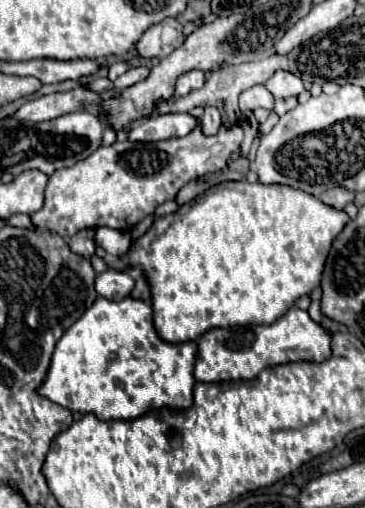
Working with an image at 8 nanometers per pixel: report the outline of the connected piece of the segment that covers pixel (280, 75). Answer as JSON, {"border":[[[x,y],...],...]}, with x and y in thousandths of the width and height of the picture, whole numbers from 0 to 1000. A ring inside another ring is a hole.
{"border":[[[762,140],[740,159],[729,159],[729,175],[756,191],[756,195],[784,195],[784,191],[816,191],[833,179],[827,156],[789,144],[789,140]]]}

